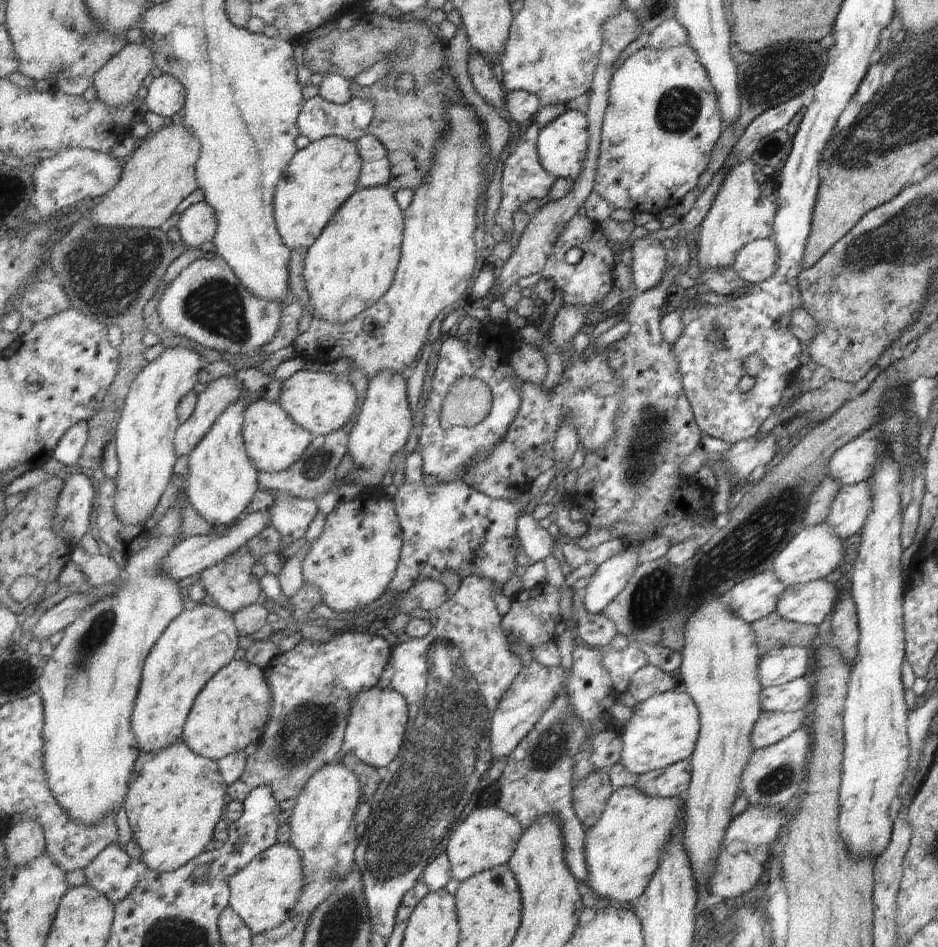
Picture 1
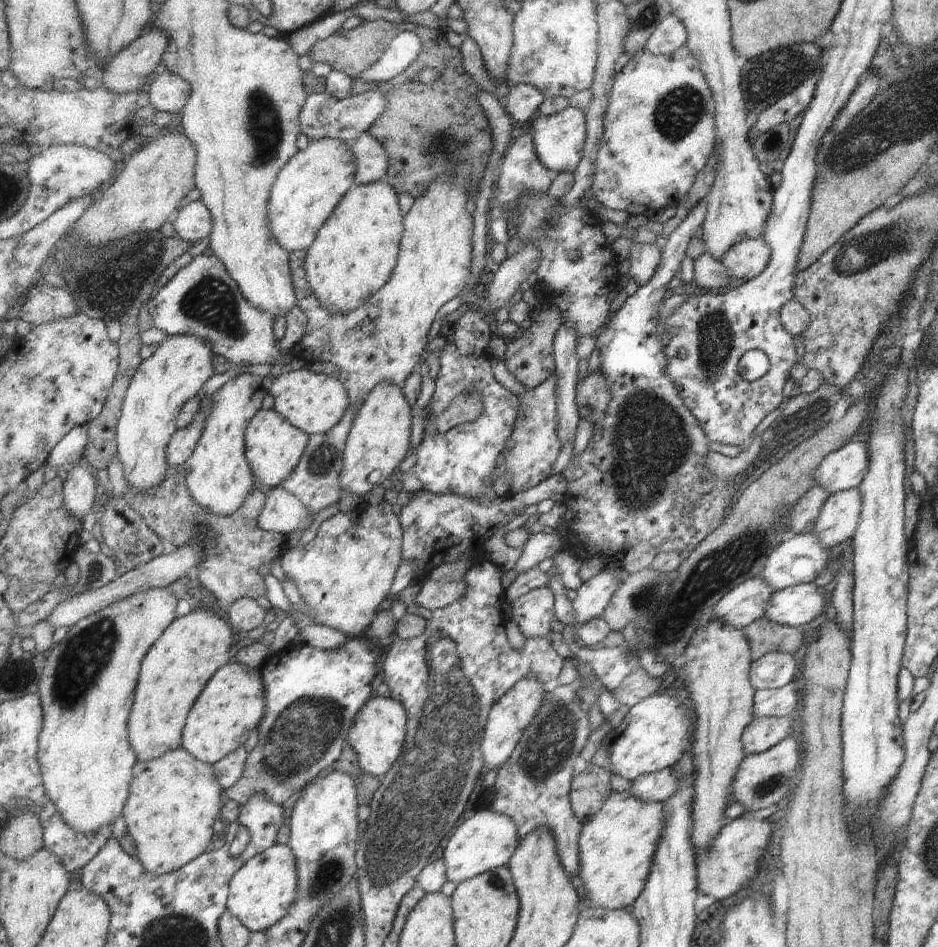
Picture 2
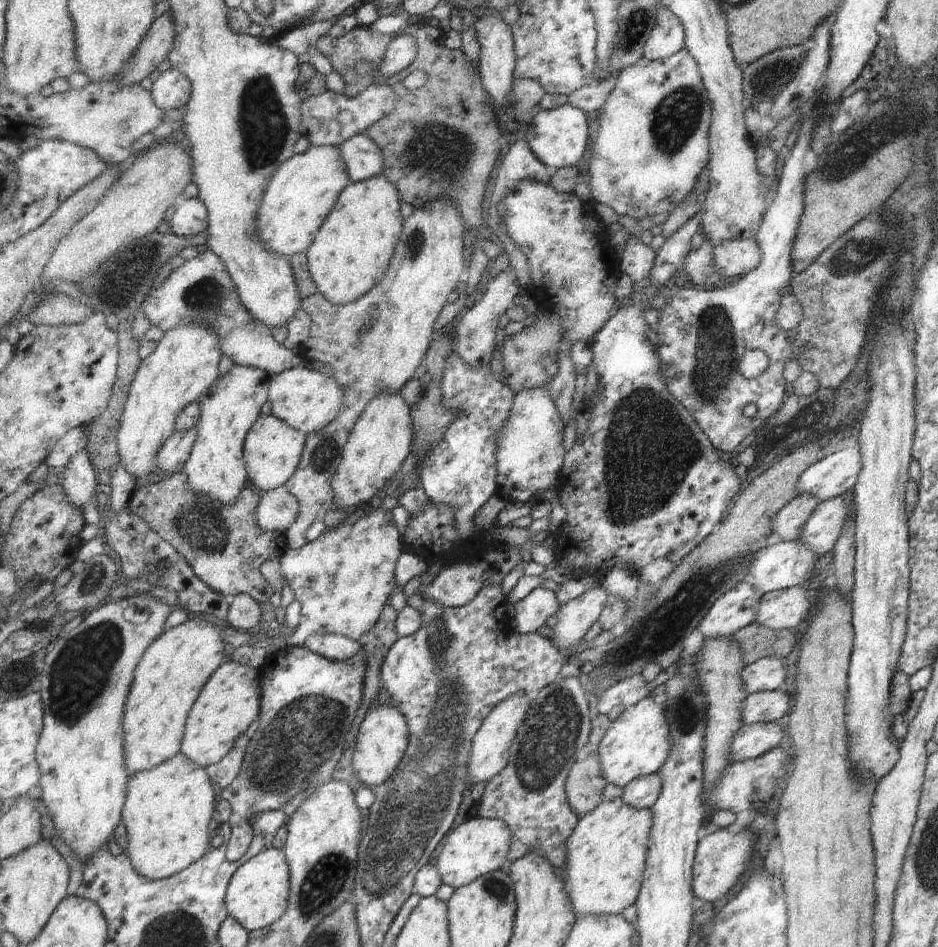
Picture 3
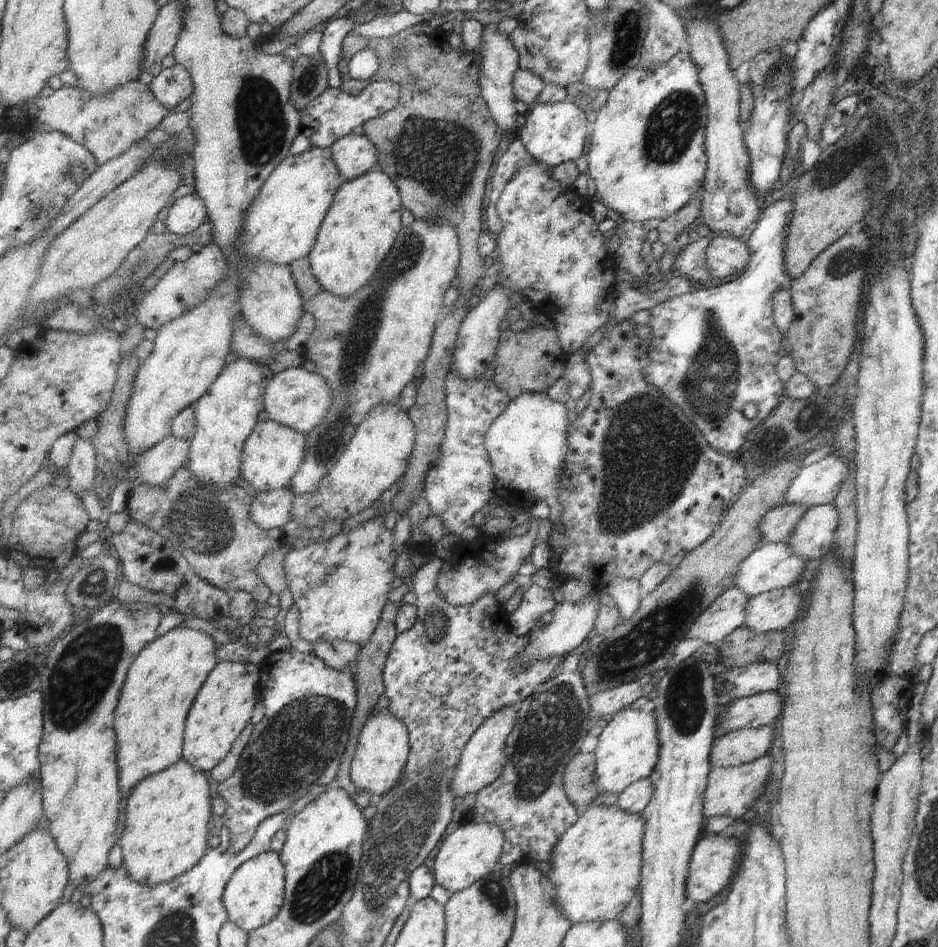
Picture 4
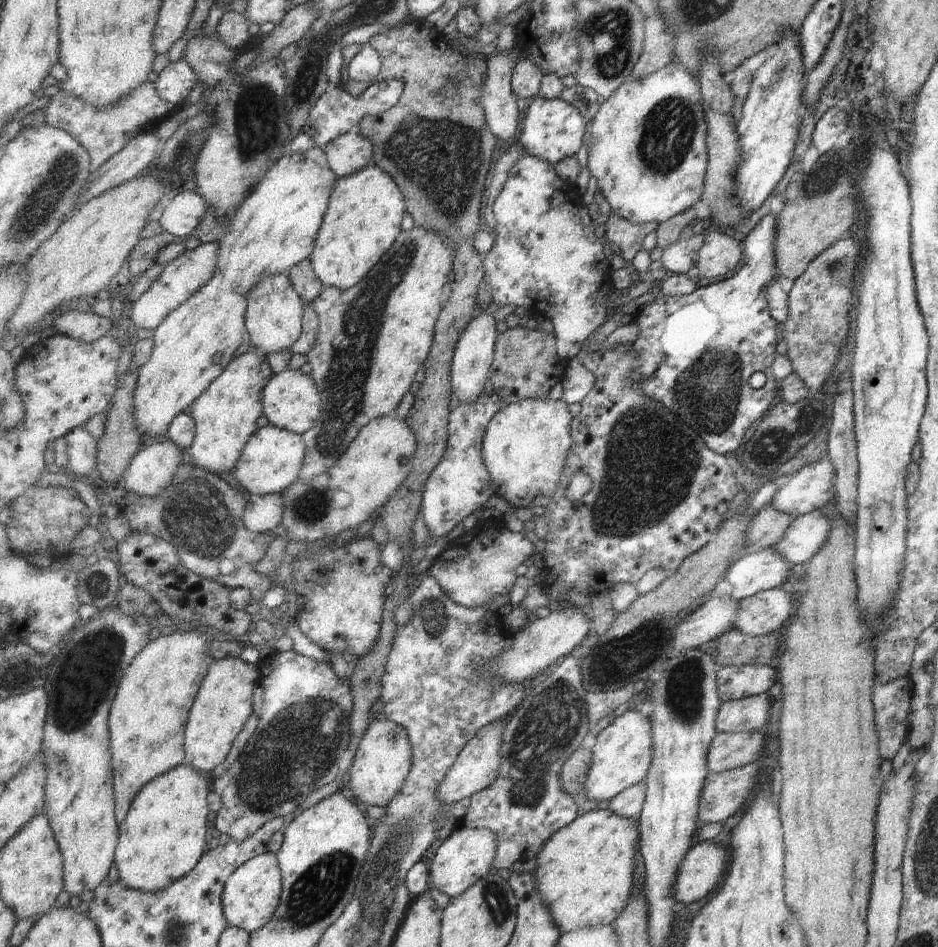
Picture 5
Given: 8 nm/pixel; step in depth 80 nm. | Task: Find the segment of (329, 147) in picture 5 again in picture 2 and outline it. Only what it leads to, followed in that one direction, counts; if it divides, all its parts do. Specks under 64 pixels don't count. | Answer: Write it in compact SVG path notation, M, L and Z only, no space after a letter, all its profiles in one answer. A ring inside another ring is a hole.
M365 133L349 146L358 164L357 185L370 185L386 180L390 164L388 152L381 141Z

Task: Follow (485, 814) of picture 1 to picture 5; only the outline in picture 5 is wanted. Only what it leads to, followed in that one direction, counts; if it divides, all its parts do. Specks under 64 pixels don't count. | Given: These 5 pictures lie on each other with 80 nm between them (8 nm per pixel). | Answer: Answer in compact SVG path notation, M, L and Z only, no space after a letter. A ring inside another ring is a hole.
M459 825L454 832L445 839L436 850L430 865L431 884L451 899L463 894L468 888L484 879L496 860L498 849L498 836L484 829L468 829Z

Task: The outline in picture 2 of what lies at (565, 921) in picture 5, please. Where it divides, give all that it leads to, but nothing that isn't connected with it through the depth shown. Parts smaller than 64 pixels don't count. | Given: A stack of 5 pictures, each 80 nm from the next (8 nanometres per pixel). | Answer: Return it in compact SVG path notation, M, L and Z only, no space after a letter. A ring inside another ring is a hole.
M630 790L612 793L592 821L582 828L580 836L580 876L583 882L586 900L589 907L603 907L609 910L624 909L634 906L648 883L649 874L655 860L660 838L664 835L666 825L666 804L662 802L648 803L637 798Z

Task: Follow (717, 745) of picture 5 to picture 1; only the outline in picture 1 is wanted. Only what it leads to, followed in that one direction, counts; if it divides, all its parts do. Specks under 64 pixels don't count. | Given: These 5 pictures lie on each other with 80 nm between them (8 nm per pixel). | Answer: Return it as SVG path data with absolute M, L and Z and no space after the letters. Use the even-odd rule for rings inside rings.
M796 710L786 713L763 712L756 720L750 735L750 743L754 750L779 743L793 730L807 724L807 710Z

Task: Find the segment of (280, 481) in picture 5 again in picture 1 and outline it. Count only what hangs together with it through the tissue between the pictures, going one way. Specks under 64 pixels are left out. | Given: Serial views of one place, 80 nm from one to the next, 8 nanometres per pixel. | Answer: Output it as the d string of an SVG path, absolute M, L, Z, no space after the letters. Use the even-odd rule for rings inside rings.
M265 394L246 406L243 433L248 455L256 469L259 472L275 474L291 468L301 459L315 438L314 434L300 425L279 401L269 400Z

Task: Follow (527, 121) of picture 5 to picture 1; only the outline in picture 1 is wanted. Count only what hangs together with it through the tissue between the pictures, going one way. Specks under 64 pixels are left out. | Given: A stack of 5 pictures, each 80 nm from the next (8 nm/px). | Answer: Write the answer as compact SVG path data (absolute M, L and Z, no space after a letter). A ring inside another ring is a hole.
M568 110L557 117L551 124L540 129L537 150L541 164L547 172L554 174L558 179L571 179L576 182L582 178L589 150L589 121L586 113Z

